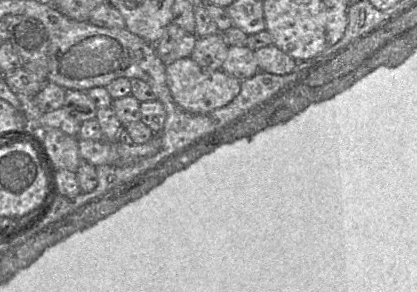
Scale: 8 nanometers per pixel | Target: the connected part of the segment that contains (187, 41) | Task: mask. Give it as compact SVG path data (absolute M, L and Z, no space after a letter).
M170 23L156 46L159 58L165 65L178 59L190 57L197 35L190 33L175 23Z

